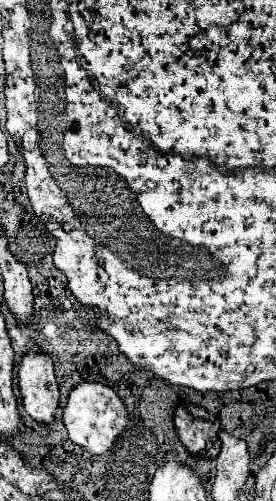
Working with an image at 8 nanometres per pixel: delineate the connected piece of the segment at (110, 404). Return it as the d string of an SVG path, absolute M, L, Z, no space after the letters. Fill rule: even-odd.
M83 382L83 384L77 384L69 394L65 414L63 414L63 424L69 432L71 442L91 450L93 454L103 454L111 448L115 438L129 424L129 414L121 398L115 394L115 390L99 382Z

